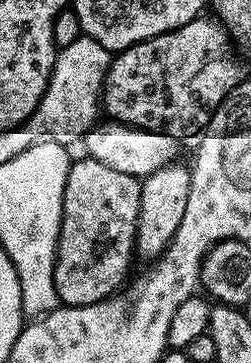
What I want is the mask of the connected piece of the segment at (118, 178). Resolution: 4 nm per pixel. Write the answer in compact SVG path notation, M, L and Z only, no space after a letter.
M80 157L73 162L62 197L62 221L54 265L54 289L63 306L101 303L125 286L124 278L136 255L140 185L137 176L118 173L118 169L110 169L110 165L102 165L102 161Z

